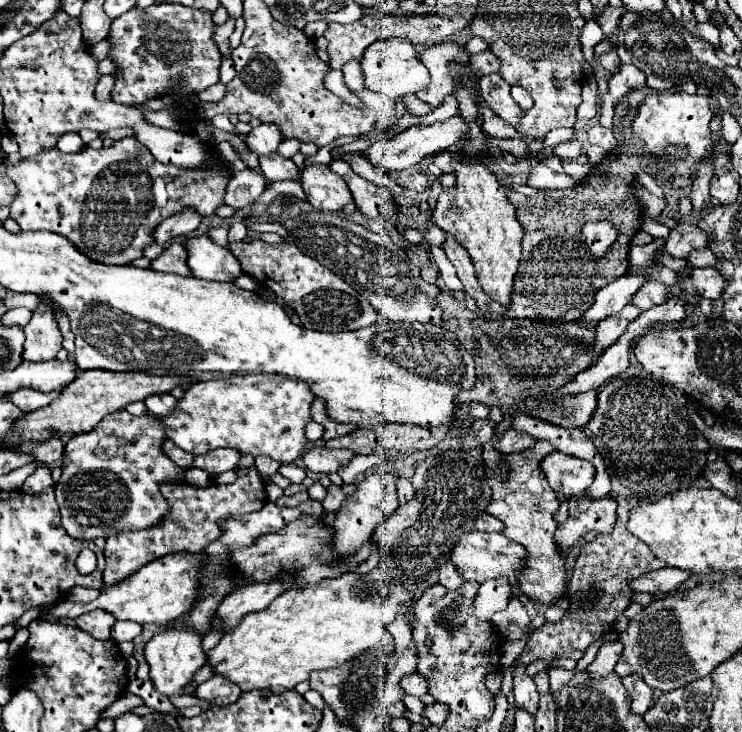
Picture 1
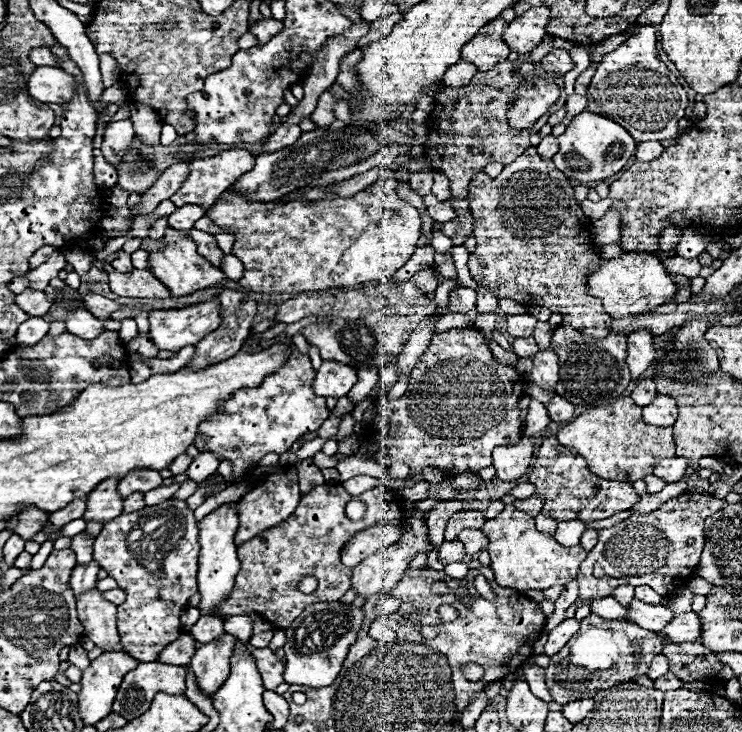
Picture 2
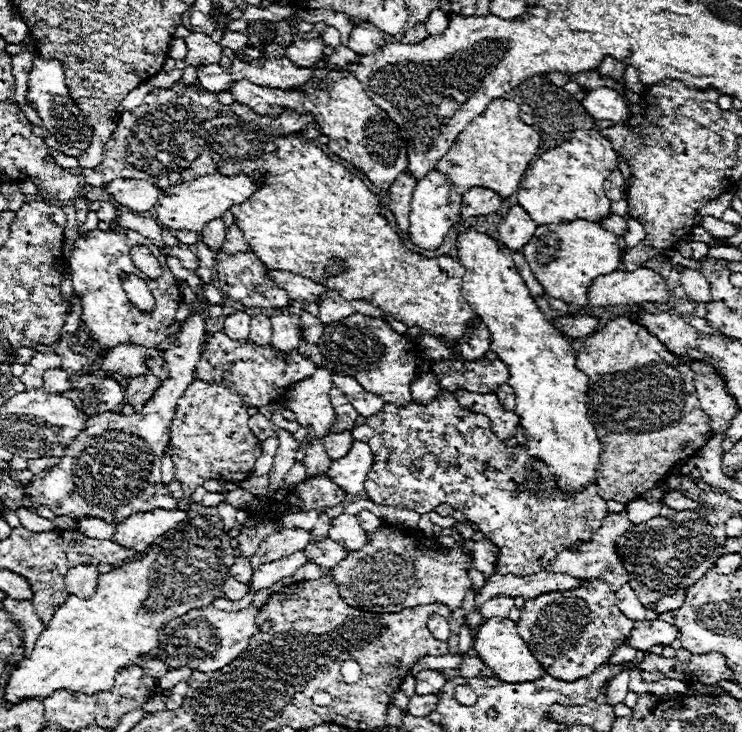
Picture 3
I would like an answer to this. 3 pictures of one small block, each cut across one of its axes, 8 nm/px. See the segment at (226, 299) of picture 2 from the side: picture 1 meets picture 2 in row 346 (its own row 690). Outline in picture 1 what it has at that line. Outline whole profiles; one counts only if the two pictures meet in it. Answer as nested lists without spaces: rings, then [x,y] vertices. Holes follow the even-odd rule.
[[[218,674],[212,676],[210,680],[206,680],[204,684],[200,684],[194,692],[196,698],[200,700],[206,700],[210,702],[212,706],[226,706],[226,704],[232,704],[238,700],[240,696],[240,688],[232,682],[228,682],[226,678],[220,678]]]

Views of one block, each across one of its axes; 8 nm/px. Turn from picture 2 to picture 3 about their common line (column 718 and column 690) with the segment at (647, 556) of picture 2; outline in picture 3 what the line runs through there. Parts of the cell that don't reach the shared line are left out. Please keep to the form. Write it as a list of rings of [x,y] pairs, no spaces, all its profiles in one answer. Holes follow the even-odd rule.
[[[674,490],[674,492],[668,492],[666,498],[664,498],[664,504],[670,506],[672,510],[680,512],[680,510],[696,510],[700,508],[700,502],[694,502],[690,498],[686,498],[680,490]]]

